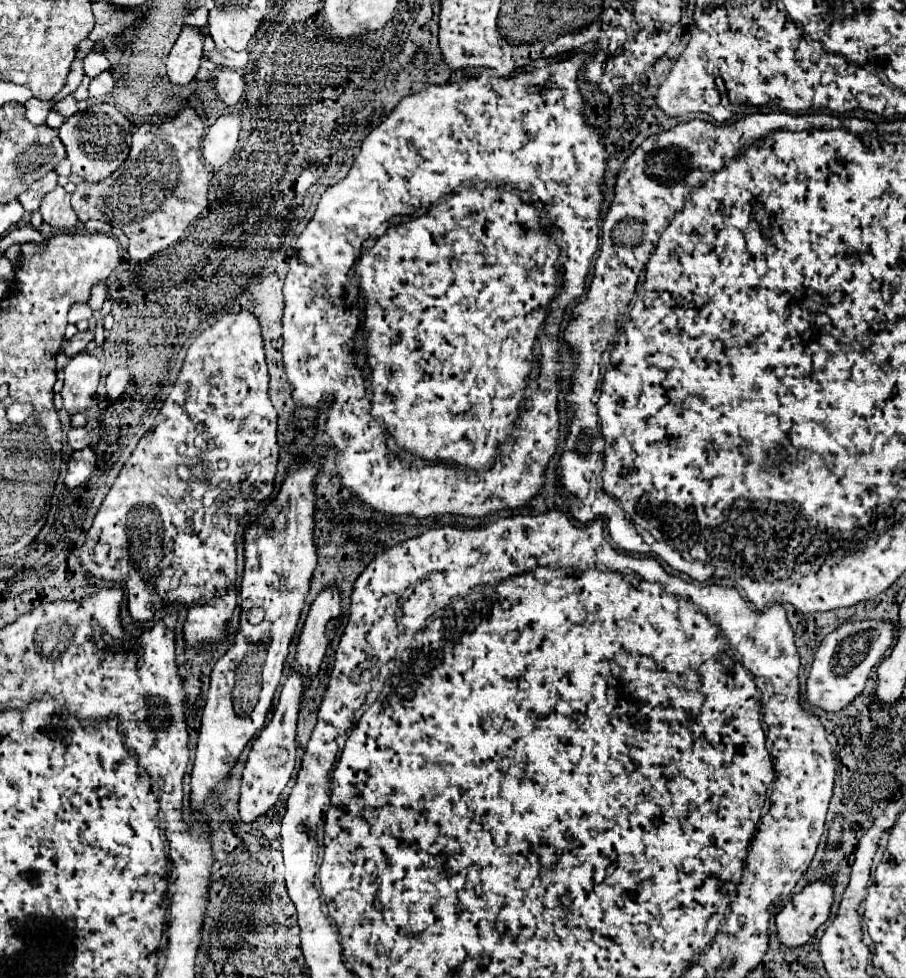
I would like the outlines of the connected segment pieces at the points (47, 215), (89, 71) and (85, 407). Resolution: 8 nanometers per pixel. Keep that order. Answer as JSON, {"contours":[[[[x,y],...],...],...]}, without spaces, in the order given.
{"contours":[[[[56,187],[44,197],[40,205],[40,215],[44,223],[58,229],[72,229],[78,221],[76,213],[70,207],[70,193],[64,187]]],[[[92,51],[92,53],[84,59],[84,75],[88,75],[88,77],[100,75],[100,73],[106,71],[108,67],[110,67],[108,59],[106,59],[102,53],[98,53],[98,51]]],[[[78,353],[64,367],[64,387],[60,391],[68,415],[84,413],[88,423],[102,423],[96,389],[100,383],[100,361],[94,355]]]]}

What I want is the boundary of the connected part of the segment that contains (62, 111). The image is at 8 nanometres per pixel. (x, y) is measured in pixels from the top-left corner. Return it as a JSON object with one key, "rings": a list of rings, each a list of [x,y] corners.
{"rings":[[[68,95],[64,101],[56,103],[56,105],[54,105],[54,111],[56,111],[62,119],[68,119],[72,113],[76,113],[76,101],[74,101],[74,97]]]}

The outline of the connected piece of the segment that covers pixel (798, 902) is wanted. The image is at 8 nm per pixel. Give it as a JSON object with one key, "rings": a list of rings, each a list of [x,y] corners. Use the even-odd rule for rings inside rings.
{"rings":[[[834,879],[810,881],[792,901],[776,915],[778,937],[786,947],[804,945],[816,929],[828,921],[834,903]]]}

